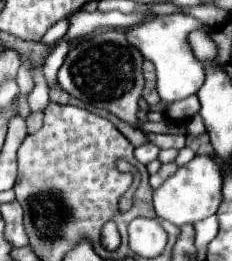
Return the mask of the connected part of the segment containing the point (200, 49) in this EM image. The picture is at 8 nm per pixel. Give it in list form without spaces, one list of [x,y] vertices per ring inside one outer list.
[[[204,30],[192,32],[190,44],[192,44],[192,48],[200,60],[212,60],[216,56],[216,44],[212,44],[208,32],[204,32]]]

